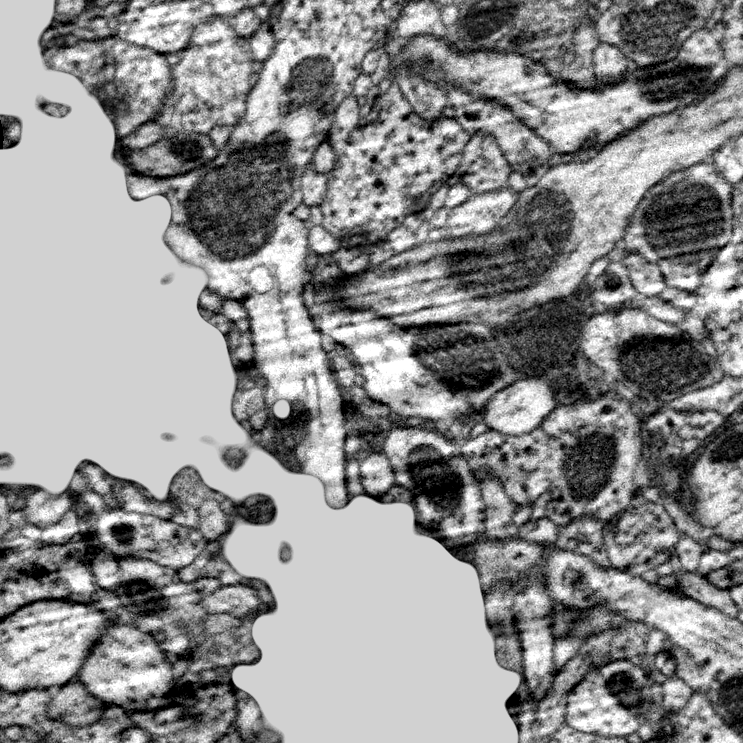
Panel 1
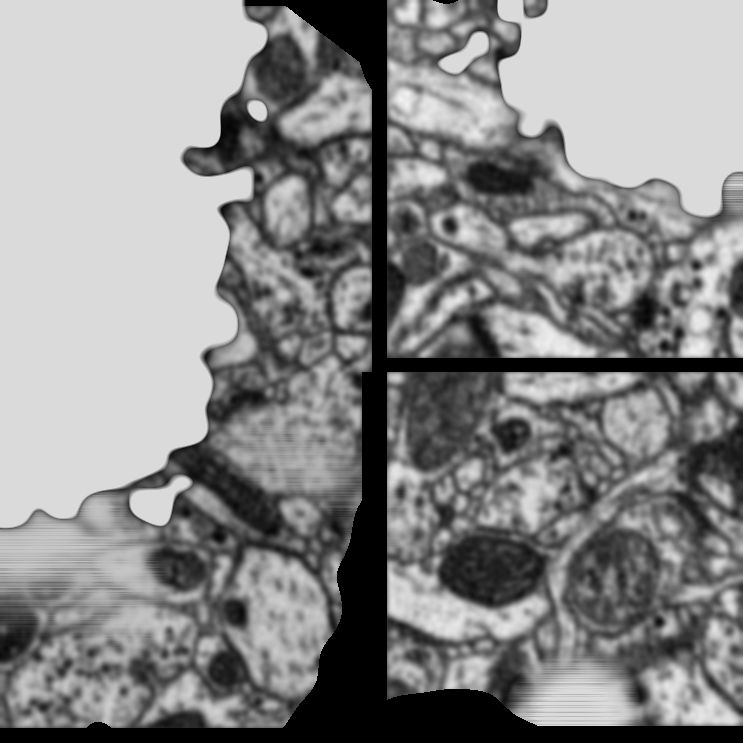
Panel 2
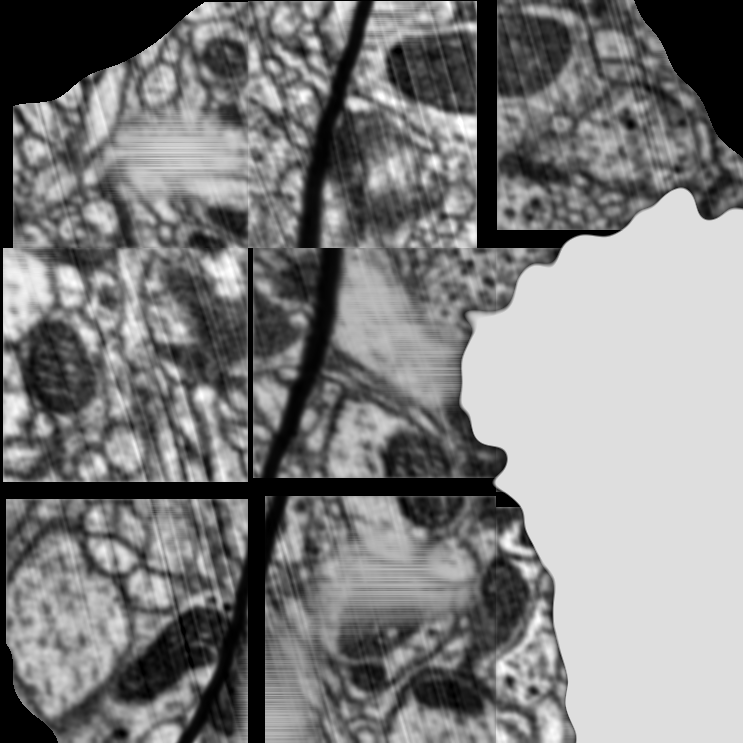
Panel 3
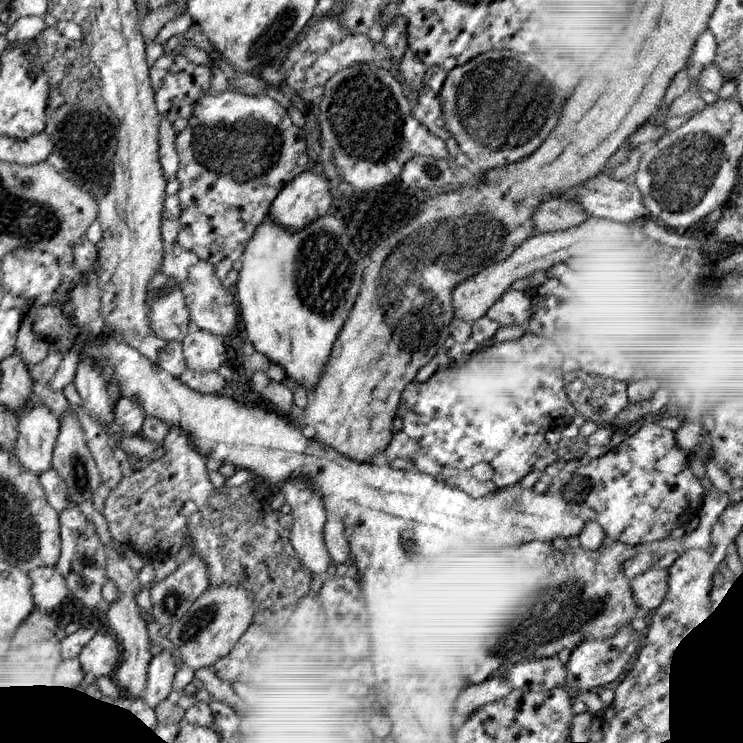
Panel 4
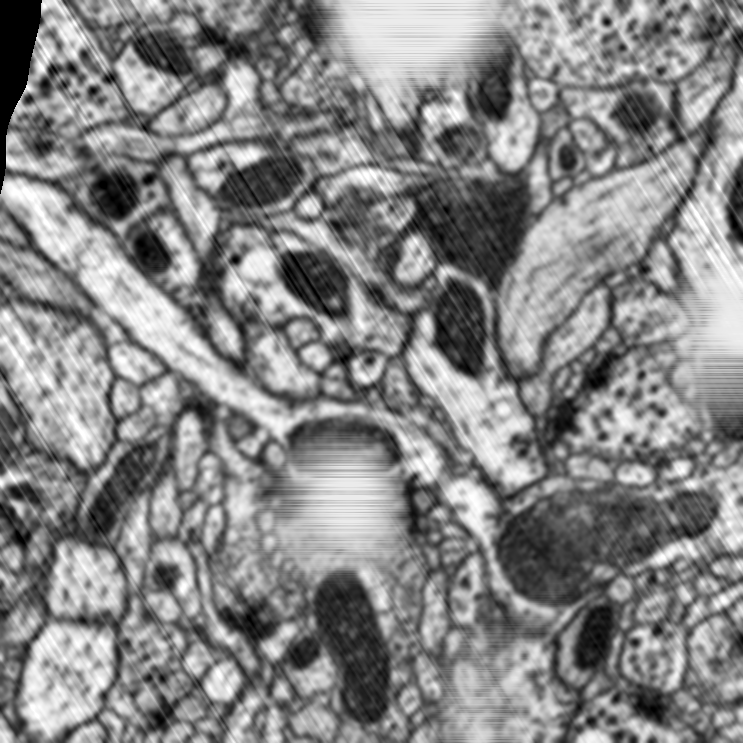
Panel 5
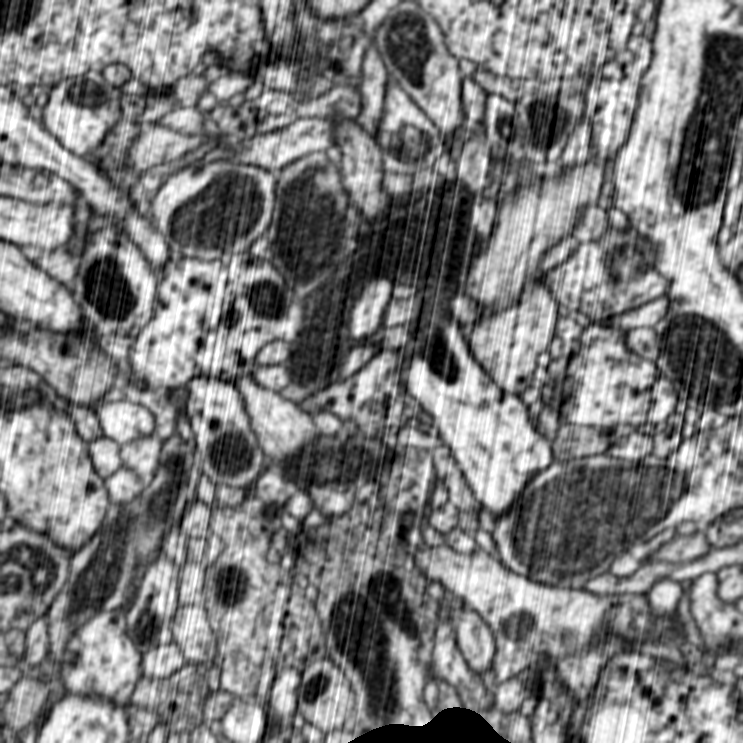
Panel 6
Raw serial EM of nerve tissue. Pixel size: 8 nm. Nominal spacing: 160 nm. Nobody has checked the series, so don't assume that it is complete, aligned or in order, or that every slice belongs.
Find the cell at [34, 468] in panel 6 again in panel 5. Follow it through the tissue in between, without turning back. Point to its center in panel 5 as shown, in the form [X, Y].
[55, 366]

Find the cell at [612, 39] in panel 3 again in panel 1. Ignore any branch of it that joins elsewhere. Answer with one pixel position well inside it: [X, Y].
[227, 1]

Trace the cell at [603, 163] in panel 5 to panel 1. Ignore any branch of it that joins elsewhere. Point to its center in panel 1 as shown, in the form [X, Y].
[647, 278]

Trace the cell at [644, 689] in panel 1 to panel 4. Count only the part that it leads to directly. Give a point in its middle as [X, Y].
[15, 104]

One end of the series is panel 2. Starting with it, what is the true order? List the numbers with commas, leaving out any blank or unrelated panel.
2, 6, 5, 1, 4, 3

